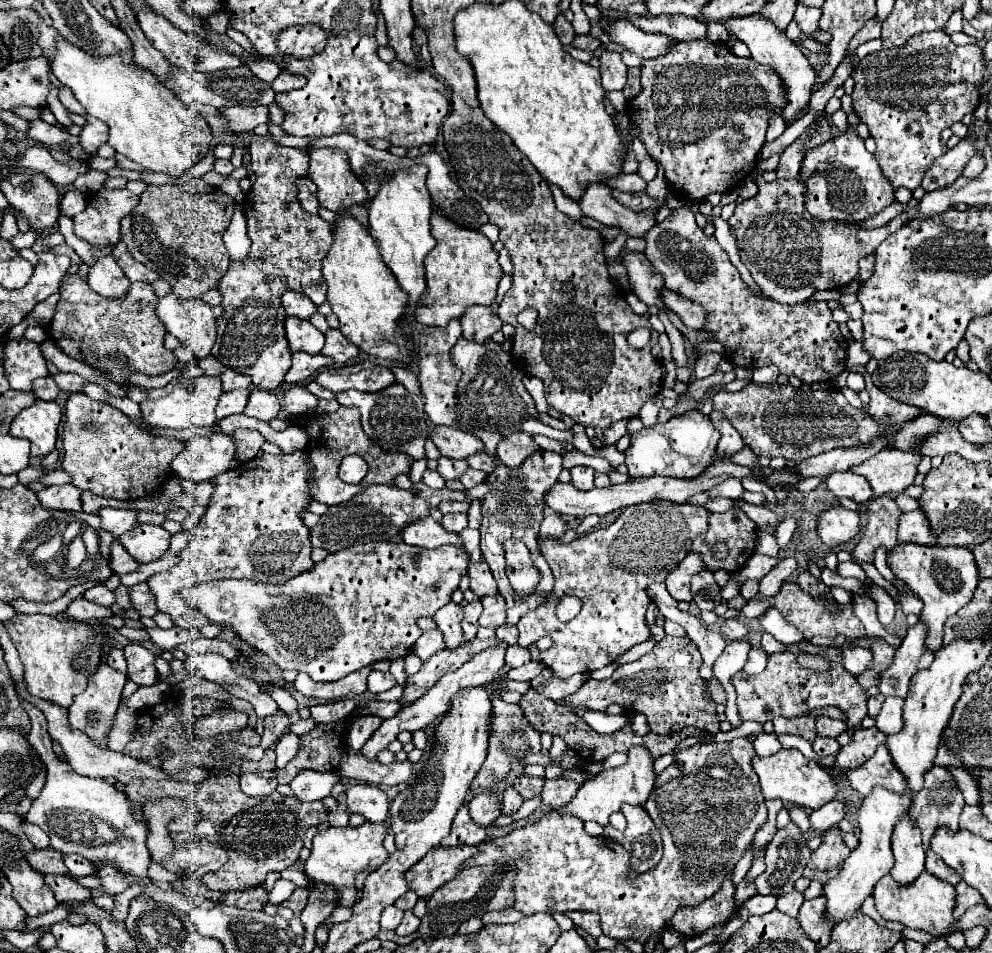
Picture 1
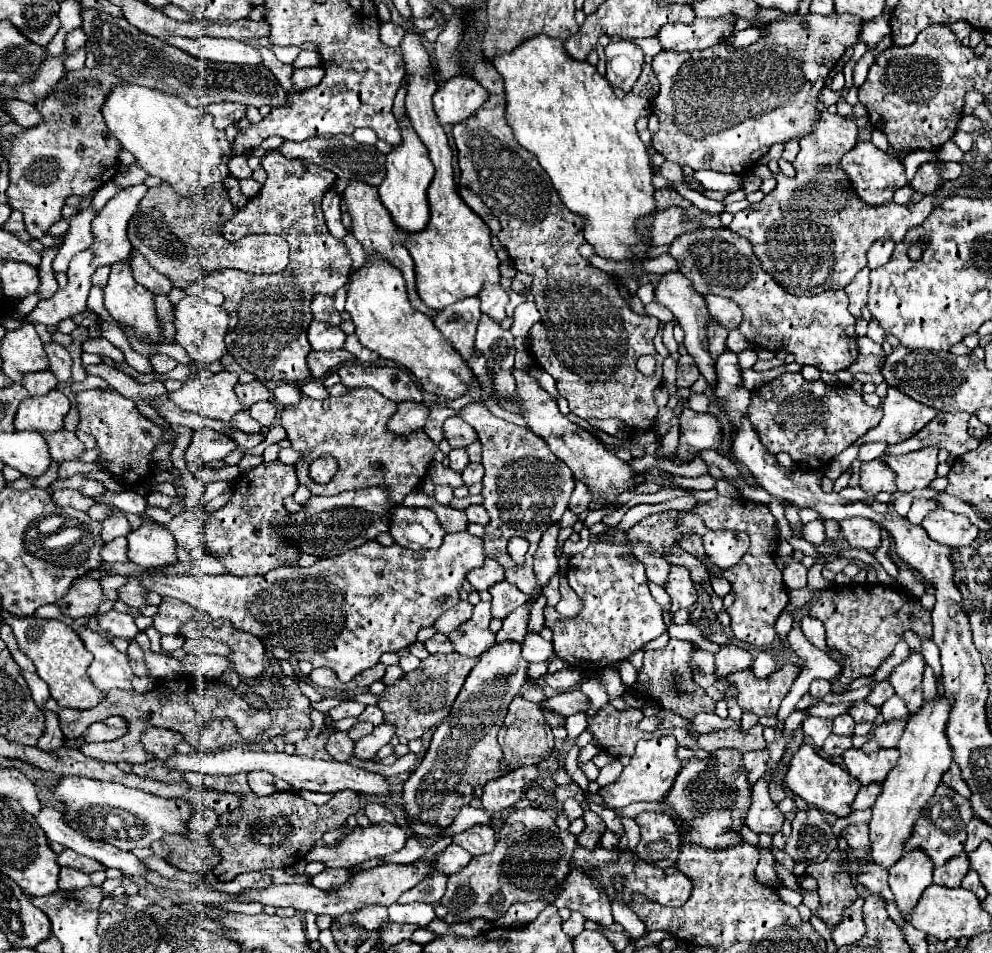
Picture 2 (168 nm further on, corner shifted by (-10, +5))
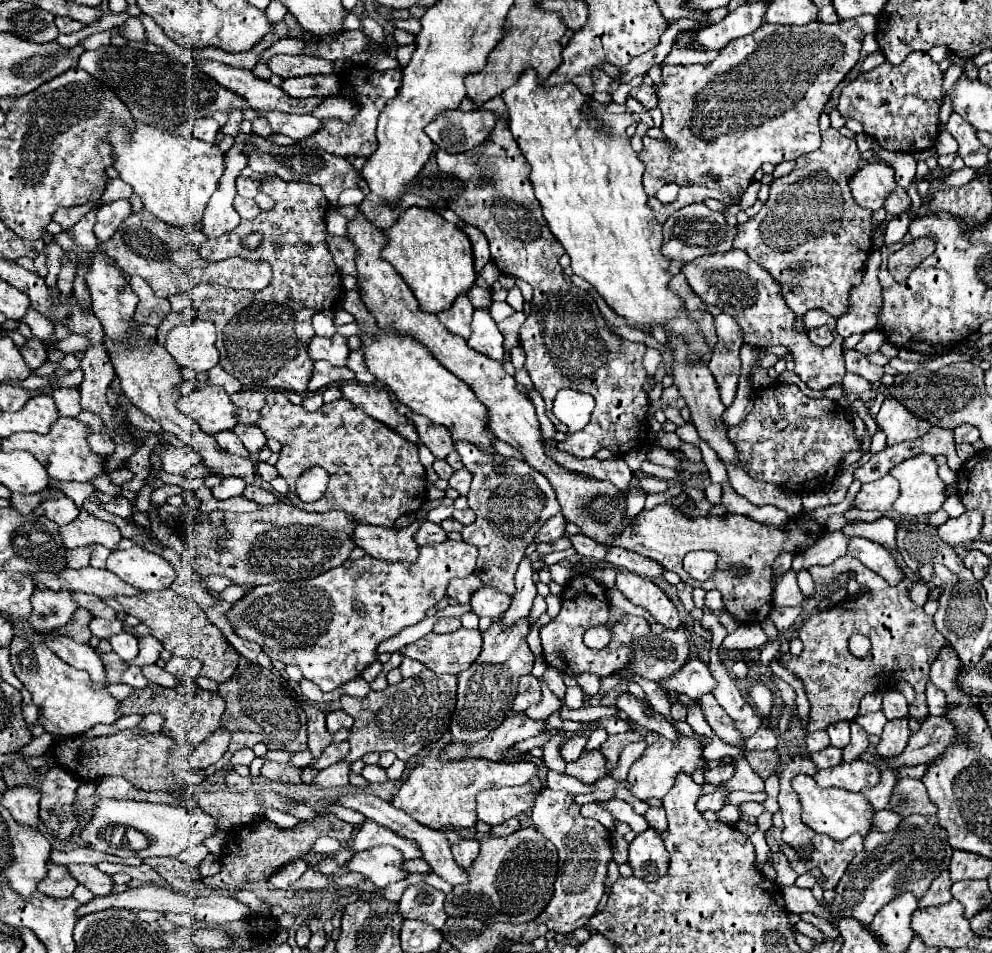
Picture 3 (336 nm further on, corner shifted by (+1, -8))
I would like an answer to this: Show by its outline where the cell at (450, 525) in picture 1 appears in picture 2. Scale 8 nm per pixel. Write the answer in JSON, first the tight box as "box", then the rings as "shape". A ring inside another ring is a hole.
{"box":[428,498,468,532],"shape":[[[432,498],[432,502],[428,506],[434,512],[438,512],[438,520],[440,520],[440,524],[444,526],[446,532],[464,532],[466,530],[468,518],[466,518],[466,514],[462,510],[456,510],[456,508],[450,508],[450,506],[442,506],[434,498]]]}

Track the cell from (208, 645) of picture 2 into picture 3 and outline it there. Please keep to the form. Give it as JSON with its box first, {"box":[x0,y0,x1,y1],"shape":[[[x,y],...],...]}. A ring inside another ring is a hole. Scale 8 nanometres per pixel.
{"box":[165,657,201,681],"shape":[[[171,657],[165,665],[165,671],[171,673],[175,679],[181,681],[195,681],[201,671],[201,663],[195,659],[185,659],[185,657]]]}

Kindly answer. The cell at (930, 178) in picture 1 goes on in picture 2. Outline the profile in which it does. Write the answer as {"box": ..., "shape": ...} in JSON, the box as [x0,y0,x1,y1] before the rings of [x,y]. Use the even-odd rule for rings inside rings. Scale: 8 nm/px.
{"box":[910,160,942,194],"shape":[[[934,160],[934,162],[926,162],[918,168],[916,176],[912,178],[910,186],[916,190],[916,192],[922,192],[922,194],[930,194],[930,192],[936,192],[942,184],[942,176],[940,176],[940,170],[942,170],[942,162],[940,160]]]}

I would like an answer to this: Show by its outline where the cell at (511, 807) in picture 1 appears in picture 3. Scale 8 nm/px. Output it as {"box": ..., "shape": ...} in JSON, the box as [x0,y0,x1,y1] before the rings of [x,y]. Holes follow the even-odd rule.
{"box":[445,827,557,923],"shape":[[[521,827],[507,837],[487,835],[481,839],[481,853],[467,873],[471,881],[463,887],[453,887],[453,893],[445,899],[445,913],[449,917],[473,917],[483,923],[527,923],[541,915],[553,897],[553,883],[557,877],[557,851],[535,827]]]}

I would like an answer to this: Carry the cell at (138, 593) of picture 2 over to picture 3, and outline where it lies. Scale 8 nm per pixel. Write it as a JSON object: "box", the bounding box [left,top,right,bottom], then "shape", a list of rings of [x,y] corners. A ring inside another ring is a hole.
{"box":[71,591,115,621],"shape":[[[73,591],[71,597],[75,599],[75,603],[79,603],[79,607],[85,607],[93,617],[103,617],[103,619],[111,619],[111,621],[115,619],[115,611],[95,595]]]}

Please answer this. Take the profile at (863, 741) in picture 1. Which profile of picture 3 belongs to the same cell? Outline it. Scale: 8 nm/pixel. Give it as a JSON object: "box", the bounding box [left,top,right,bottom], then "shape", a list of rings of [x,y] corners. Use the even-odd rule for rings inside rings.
{"box":[877,717,911,757],"shape":[[[909,717],[895,719],[885,725],[885,731],[881,735],[881,743],[877,745],[877,753],[881,757],[895,757],[907,747],[907,739],[911,737],[909,729]]]}

